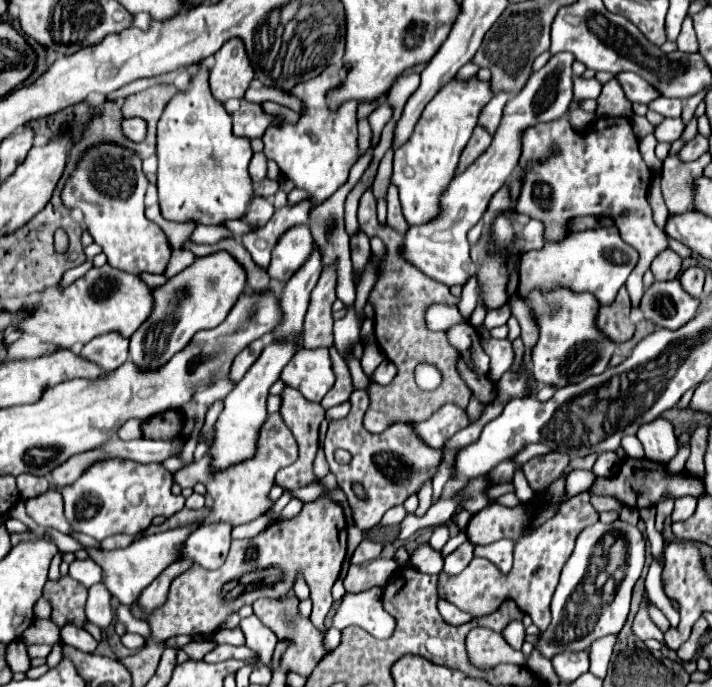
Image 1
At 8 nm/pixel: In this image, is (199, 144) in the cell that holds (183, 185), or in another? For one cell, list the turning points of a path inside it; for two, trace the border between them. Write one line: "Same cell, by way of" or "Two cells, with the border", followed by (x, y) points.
Same cell, by way of (194, 165)

